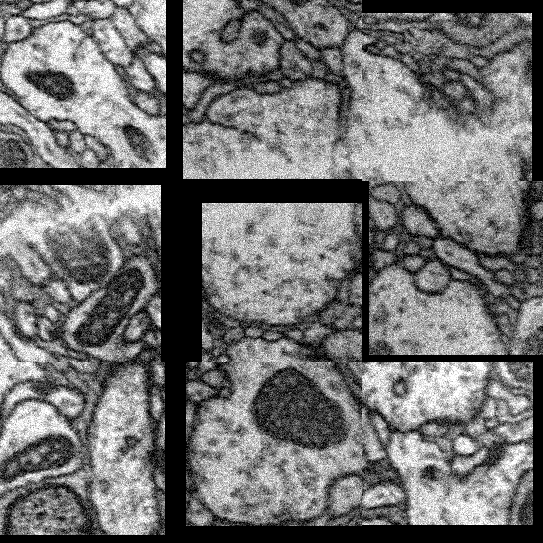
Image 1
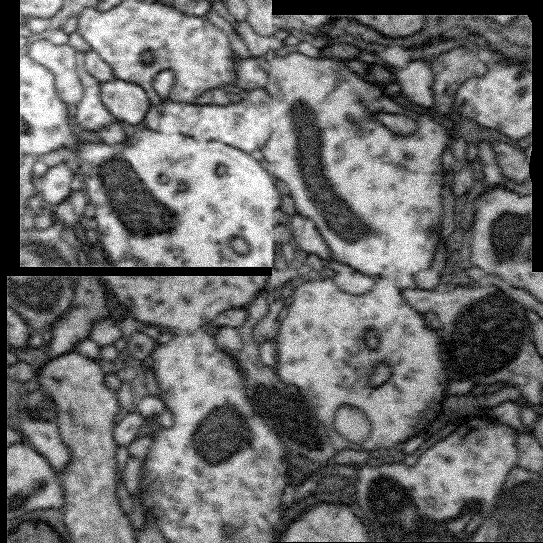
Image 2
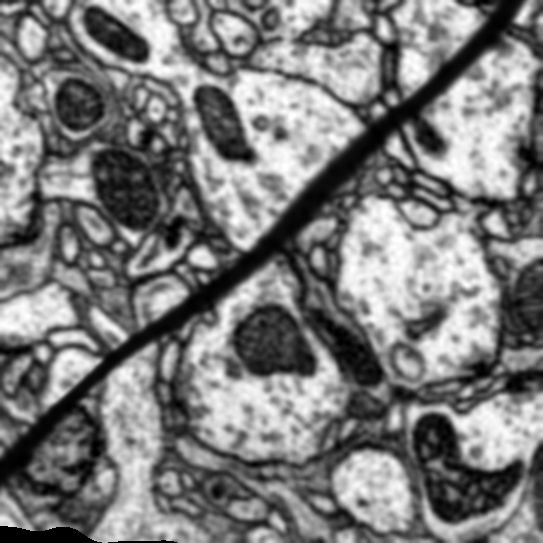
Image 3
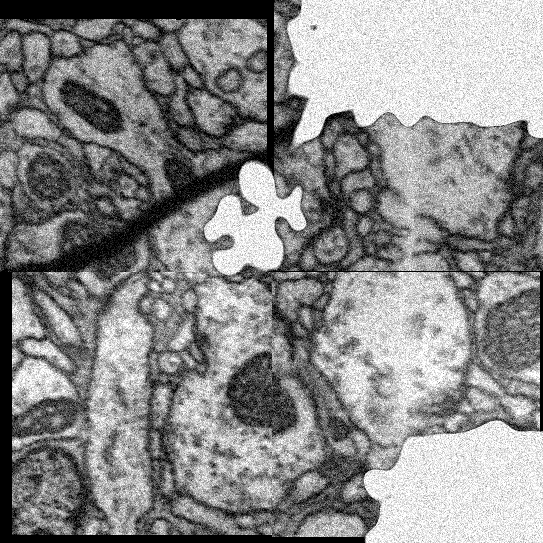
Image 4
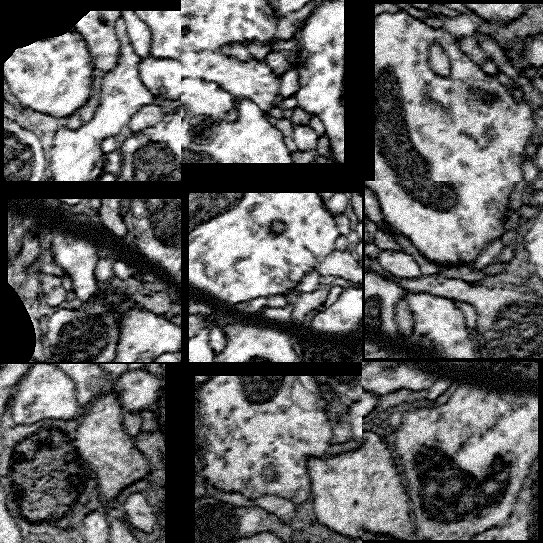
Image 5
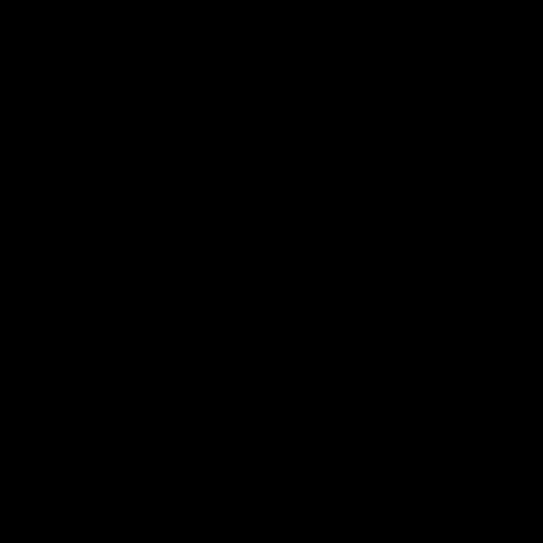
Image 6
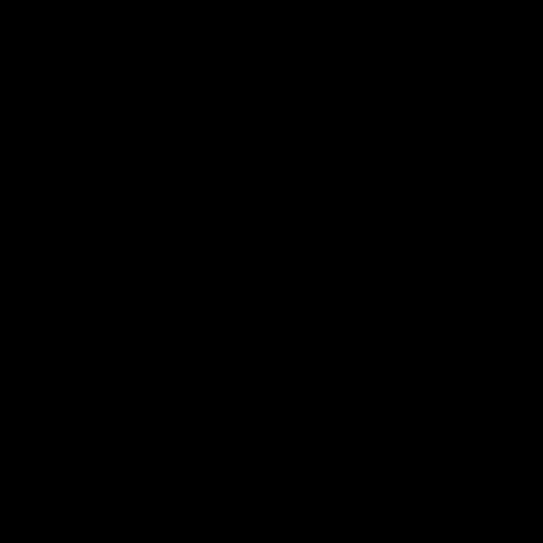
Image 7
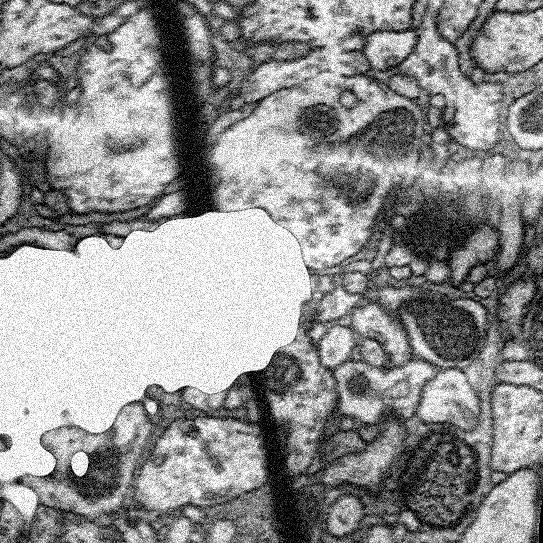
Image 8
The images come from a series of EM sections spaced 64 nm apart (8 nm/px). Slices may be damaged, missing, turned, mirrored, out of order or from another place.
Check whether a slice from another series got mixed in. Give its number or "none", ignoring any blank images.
none

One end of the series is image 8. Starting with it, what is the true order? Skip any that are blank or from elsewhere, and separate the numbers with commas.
8, 5, 2, 3, 4, 1

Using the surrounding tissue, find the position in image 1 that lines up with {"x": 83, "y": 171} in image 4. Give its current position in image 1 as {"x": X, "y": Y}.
{"x": 42, "y": 144}

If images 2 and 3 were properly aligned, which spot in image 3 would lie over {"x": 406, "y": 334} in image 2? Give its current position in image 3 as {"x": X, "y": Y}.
{"x": 471, "y": 275}

